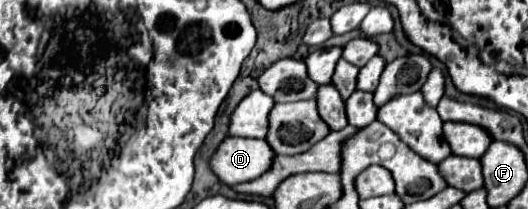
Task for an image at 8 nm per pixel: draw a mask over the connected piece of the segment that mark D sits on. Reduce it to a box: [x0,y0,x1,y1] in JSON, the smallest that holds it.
[209,137,275,185]

